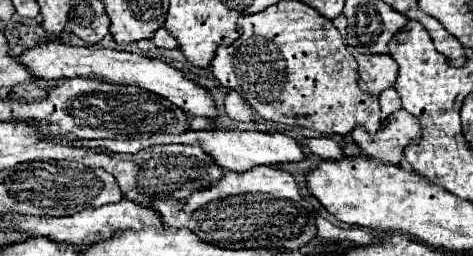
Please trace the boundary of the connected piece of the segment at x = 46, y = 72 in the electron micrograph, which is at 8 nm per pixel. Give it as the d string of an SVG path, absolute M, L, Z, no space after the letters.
M46 43L32 49L26 49L20 57L16 57L18 63L22 63L32 77L42 81L58 81L58 79L74 79L74 77L88 77L94 81L104 83L118 83L118 85L134 85L146 91L152 91L174 105L178 105L182 111L190 115L200 117L216 117L216 107L212 101L212 95L198 87L194 81L186 79L178 69L170 67L168 63L160 59L148 59L136 53L126 51L114 51L114 49L96 49L96 47L72 47L62 43Z

